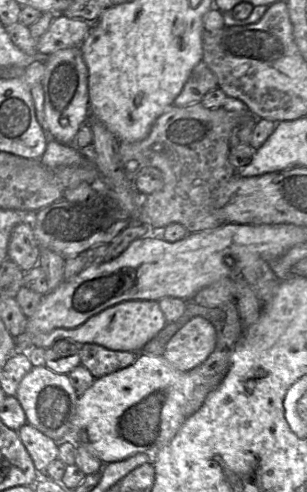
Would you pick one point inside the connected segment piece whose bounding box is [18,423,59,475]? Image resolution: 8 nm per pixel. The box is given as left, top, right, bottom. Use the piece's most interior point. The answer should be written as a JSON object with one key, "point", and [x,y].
{"point":[43,450]}

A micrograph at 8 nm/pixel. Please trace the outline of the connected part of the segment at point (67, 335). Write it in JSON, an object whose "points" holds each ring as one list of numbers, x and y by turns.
{"points":[[130,300,105,309,76,328,56,328,46,333,36,334,30,339,30,347,47,349,58,340,69,339,77,344,93,343,114,351,141,352,166,323,158,301]]}

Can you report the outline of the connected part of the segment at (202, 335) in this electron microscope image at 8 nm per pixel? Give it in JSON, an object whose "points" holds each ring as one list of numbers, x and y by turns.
{"points":[[196,316,168,341,164,358,176,369,188,372,201,365,214,351,216,330,207,319]]}

